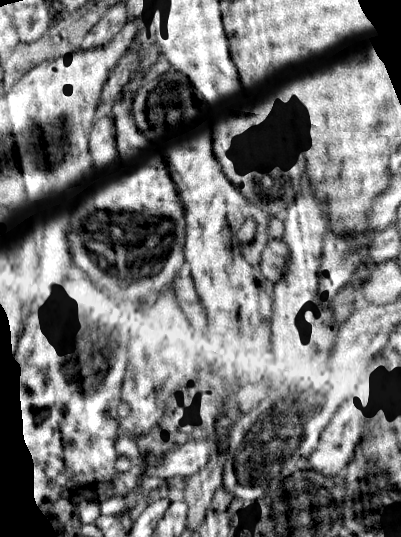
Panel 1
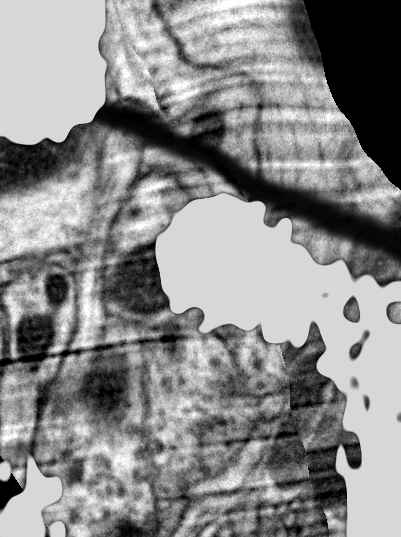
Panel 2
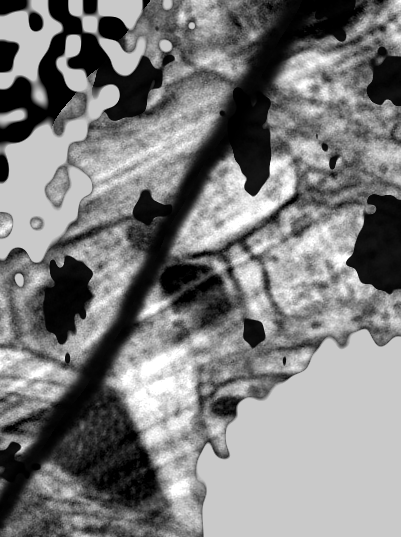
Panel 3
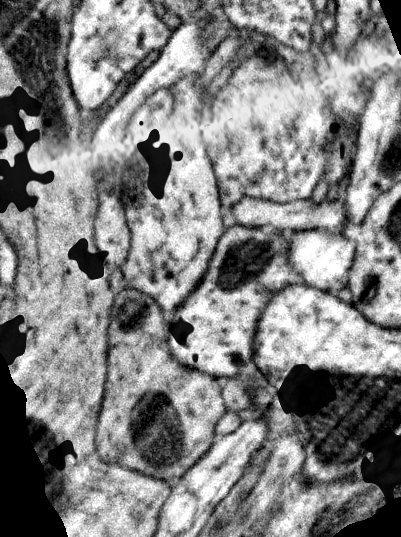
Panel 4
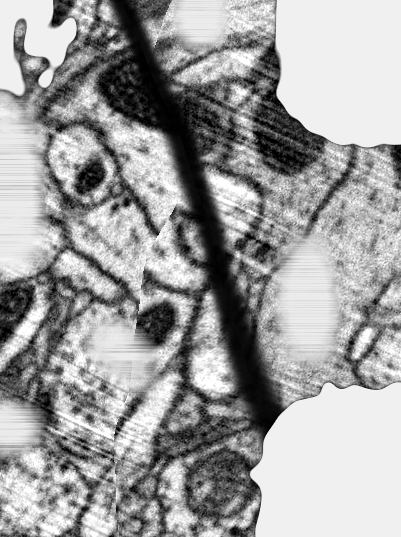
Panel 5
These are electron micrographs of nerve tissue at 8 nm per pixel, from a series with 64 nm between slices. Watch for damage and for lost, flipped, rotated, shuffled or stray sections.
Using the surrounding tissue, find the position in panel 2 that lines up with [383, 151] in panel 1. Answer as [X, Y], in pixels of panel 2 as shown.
[330, 148]

